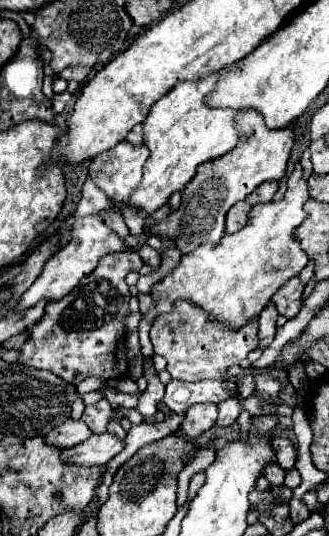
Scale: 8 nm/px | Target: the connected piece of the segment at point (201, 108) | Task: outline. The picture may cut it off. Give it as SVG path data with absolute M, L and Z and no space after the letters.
M216 72L200 82L182 82L176 84L170 94L166 94L144 120L144 144L150 150L150 158L144 166L144 178L124 204L112 204L104 212L118 212L122 214L124 208L144 210L148 214L162 208L174 192L182 192L186 184L196 176L196 168L202 162L214 160L234 146L238 142L240 134L234 128L234 118L238 116L238 110L214 110L206 108L204 96L214 90L218 78L224 72Z

